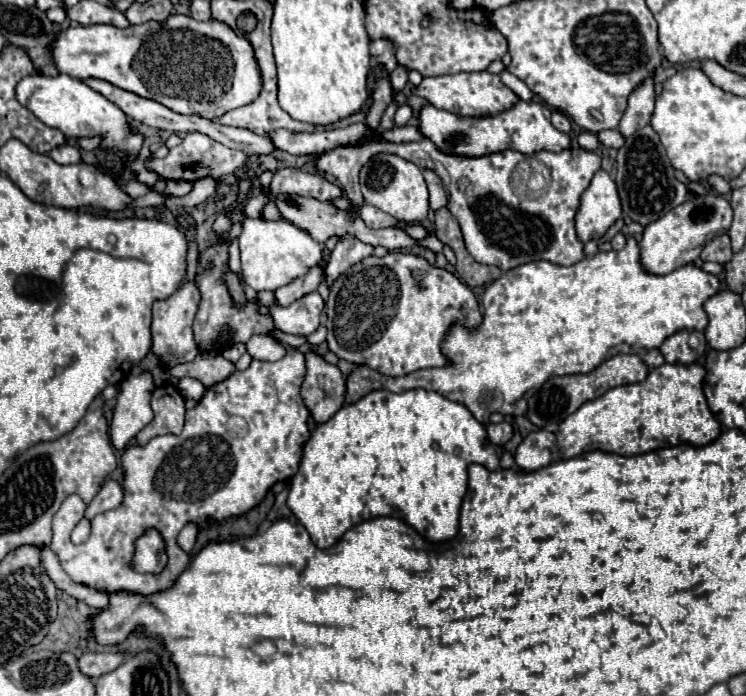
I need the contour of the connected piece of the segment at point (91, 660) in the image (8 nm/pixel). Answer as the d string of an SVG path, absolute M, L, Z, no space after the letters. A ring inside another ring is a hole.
M86 652L80 658L80 670L92 678L98 678L104 672L116 670L124 658L126 654L122 652Z

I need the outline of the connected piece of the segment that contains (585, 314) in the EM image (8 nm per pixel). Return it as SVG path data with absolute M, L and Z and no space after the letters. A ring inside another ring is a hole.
M632 236L622 250L598 252L592 258L582 258L568 268L546 260L528 262L504 272L486 288L482 296L480 326L466 328L456 322L448 328L442 340L442 354L448 358L446 366L426 368L398 378L384 376L368 366L356 366L346 380L346 402L354 404L372 390L404 392L412 388L424 388L464 404L480 424L488 424L492 412L502 412L504 404L516 404L526 390L534 388L536 384L544 384L550 376L588 374L616 354L636 354L640 350L640 356L644 356L644 352L660 348L668 336L682 328L704 330L708 318L702 304L714 296L718 288L720 280L696 268L694 264L686 264L666 276L648 274L640 264L640 250Z

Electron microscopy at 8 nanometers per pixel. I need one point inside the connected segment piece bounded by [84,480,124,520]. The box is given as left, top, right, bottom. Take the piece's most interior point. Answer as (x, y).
(110, 496)

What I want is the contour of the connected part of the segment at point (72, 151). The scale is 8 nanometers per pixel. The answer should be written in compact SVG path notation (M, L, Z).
M62 144L62 146L54 148L54 150L50 152L50 158L52 158L54 162L58 162L58 164L78 164L78 162L80 162L78 150L76 150L74 146L70 146L70 144Z

